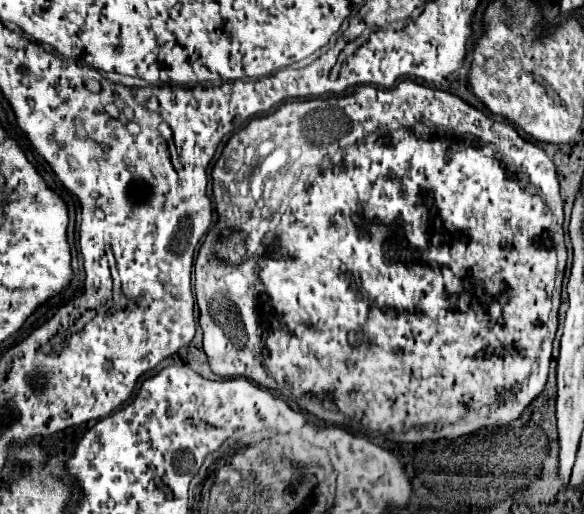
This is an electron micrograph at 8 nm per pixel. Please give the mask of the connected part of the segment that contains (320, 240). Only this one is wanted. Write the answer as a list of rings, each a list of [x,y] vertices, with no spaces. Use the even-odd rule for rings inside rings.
[[[402,79],[390,89],[366,85],[352,95],[342,95],[342,99],[326,97],[284,103],[276,109],[276,115],[253,118],[248,129],[238,131],[226,143],[212,169],[212,187],[218,223],[206,233],[198,251],[194,287],[200,307],[200,327],[204,331],[204,351],[210,369],[218,377],[248,377],[276,391],[280,397],[294,401],[300,409],[316,415],[324,423],[344,425],[372,437],[378,431],[386,439],[398,443],[456,439],[480,427],[510,423],[518,419],[530,401],[544,389],[566,269],[564,229],[560,229],[564,213],[554,163],[540,147],[524,141],[512,125],[494,121],[452,93],[434,91],[410,79]],[[356,143],[358,165],[348,165],[348,151]],[[368,317],[384,317],[376,321],[382,327],[380,333],[364,333]]]

